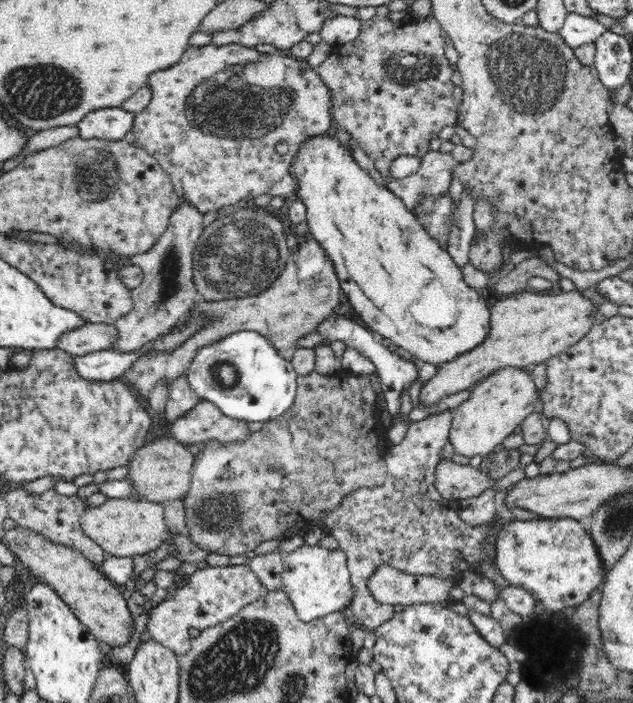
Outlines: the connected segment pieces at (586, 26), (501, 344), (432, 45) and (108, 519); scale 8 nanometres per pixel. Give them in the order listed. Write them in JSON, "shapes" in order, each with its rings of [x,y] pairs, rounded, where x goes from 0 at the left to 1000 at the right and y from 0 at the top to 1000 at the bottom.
{"shapes":[[[[897,18],[883,50],[904,71],[921,63],[940,63],[942,55],[957,46],[957,40],[942,27],[910,18]]],[[[912,411],[893,417],[864,417],[859,421],[834,415],[815,417],[807,424],[784,430],[774,438],[774,469],[768,481],[746,498],[689,521],[689,532],[664,553],[657,579],[679,580],[690,576],[712,560],[746,553],[746,549],[787,526],[863,518],[869,509],[910,489],[932,469],[938,461],[938,444],[943,444],[943,435],[926,427]]],[[[611,7],[596,9],[592,23],[572,33],[572,46],[569,46],[566,54],[561,54],[556,60],[547,61],[545,64],[528,65],[513,88],[499,98],[502,107],[506,107],[506,112],[509,112],[509,118],[521,127],[521,162],[524,168],[528,168],[528,174],[540,179],[543,185],[548,185],[555,193],[562,196],[562,202],[569,205],[572,213],[588,226],[594,242],[600,246],[607,259],[622,253],[622,250],[616,248],[616,235],[626,223],[668,223],[670,219],[679,213],[679,208],[676,208],[679,199],[690,195],[701,179],[716,179],[722,164],[720,145],[717,144],[717,137],[714,137],[714,134],[717,134],[716,127],[719,125],[714,105],[719,97],[708,91],[708,85],[701,78],[705,77],[705,71],[701,71],[701,65],[705,65],[705,48],[697,41],[694,31],[682,23],[664,34],[651,34],[651,31],[646,31],[641,26],[618,31],[613,27],[613,18]]],[[[171,710],[160,720],[142,721],[126,734],[130,755],[174,792],[210,795],[250,780],[261,768],[261,717],[234,711]]]]}

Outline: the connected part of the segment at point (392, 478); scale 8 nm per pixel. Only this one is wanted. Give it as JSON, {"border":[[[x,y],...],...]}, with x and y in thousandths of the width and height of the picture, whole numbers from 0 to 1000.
{"border":[[[706,580],[690,590],[679,590],[664,599],[652,600],[643,606],[641,620],[627,633],[618,633],[608,646],[611,663],[611,679],[608,684],[589,696],[566,696],[553,701],[542,713],[537,723],[529,723],[524,730],[506,734],[506,745],[517,754],[518,760],[528,762],[536,771],[536,780],[543,784],[548,807],[555,817],[555,834],[558,834],[558,855],[550,861],[548,872],[558,886],[580,892],[581,896],[597,893],[622,876],[621,862],[603,859],[581,841],[581,822],[591,814],[591,808],[603,799],[643,814],[645,817],[684,817],[708,825],[724,822],[746,808],[755,808],[765,781],[761,768],[771,762],[771,747],[742,748],[724,735],[725,714],[705,711],[686,693],[686,669],[695,650],[695,639],[708,629],[708,617],[716,596],[717,580]]]}

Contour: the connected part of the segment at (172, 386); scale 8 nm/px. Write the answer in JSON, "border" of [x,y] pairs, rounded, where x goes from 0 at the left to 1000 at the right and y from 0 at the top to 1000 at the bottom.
{"border":[[[284,535],[264,546],[265,569],[261,580],[261,595],[267,599],[278,597],[319,568],[302,552],[295,535]]]}

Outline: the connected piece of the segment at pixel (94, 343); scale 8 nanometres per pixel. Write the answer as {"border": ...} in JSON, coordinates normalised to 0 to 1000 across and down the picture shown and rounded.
{"border":[[[139,459],[95,475],[85,495],[104,499],[117,506],[130,506],[144,501],[163,499],[183,486],[180,461]]]}

